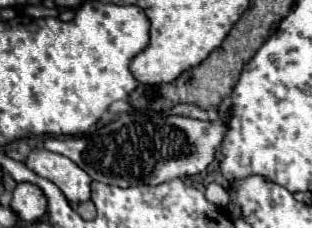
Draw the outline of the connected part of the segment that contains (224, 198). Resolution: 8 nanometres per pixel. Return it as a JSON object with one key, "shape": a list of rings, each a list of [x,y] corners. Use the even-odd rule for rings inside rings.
{"shape":[[[208,184],[206,186],[206,200],[212,202],[212,204],[216,204],[218,208],[226,208],[226,204],[230,202],[230,194],[220,184]]]}

